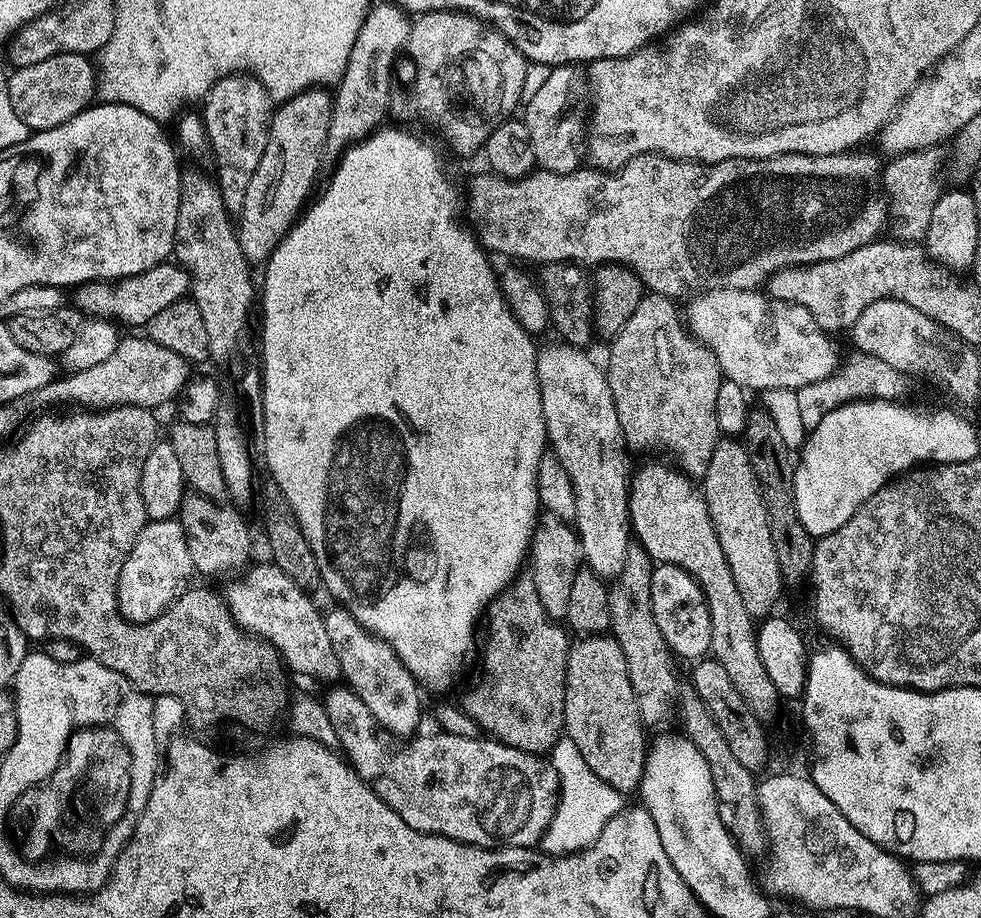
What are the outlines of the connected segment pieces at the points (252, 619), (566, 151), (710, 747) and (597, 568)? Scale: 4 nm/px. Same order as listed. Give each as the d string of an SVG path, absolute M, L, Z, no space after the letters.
M265 562L265 564L256 564L253 563L251 567L247 569L246 575L248 577L245 580L236 580L228 589L223 589L222 595L225 600L228 601L228 608L232 612L232 617L238 622L238 626L244 629L245 632L250 633L251 636L258 637L259 640L265 640L266 643L274 645L277 652L280 653L280 657L284 659L284 666L288 669L289 673L295 674L296 672L300 676L313 676L316 680L332 680L328 682L336 682L341 679L340 675L340 666L338 664L338 654L334 654L334 645L330 643L330 634L326 634L326 622L324 621L324 612L322 608L319 608L315 604L313 597L309 593L304 592L299 588L294 581L290 578L286 578L286 574L282 574L282 570L276 564L271 562Z
M571 64L553 67L550 78L546 78L534 98L523 105L522 119L526 130L530 130L530 146L534 146L536 163L545 172L570 174L581 167L582 145L586 140L586 108L580 105L580 87L583 89L585 84L585 73L579 67Z
M688 690L681 695L678 716L681 721L684 719L683 735L694 742L694 746L698 746L702 758L706 758L706 766L710 766L710 778L714 778L716 798L720 801L723 815L728 819L728 831L735 838L736 845L749 857L758 855L760 851L763 853L768 842L768 833L764 830L764 819L760 816L756 797L757 777L746 770L746 766L742 766L738 758L734 758L730 746L726 746L726 738L722 738L722 730L718 730L718 724L706 710L702 698L698 698L695 692Z
M563 342L555 343L549 348L541 347L536 358L550 452L566 468L573 483L574 527L580 537L583 563L601 578L615 578L622 574L622 566L626 566L630 547L630 468L628 472L618 410L614 410L614 398L605 369L601 365L599 368L587 356L587 351Z

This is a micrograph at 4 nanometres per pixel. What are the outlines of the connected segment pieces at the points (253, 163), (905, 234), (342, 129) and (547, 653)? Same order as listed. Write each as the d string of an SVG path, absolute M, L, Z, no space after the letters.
M247 74L222 77L203 98L202 119L208 135L207 145L210 152L212 148L216 155L219 168L214 178L219 185L222 202L230 214L238 214L242 210L250 178L254 178L254 170L258 170L258 162L266 151L273 111L274 102L266 86L262 86L262 82L258 82L255 76Z
M939 147L919 152L906 152L889 159L882 168L882 183L890 201L890 228L895 239L901 242L920 242L930 230L930 217L942 194L940 171L944 168L944 156Z
M395 2L373 3L369 7L362 22L362 30L358 32L358 39L354 42L354 50L350 50L346 70L334 88L330 130L326 134L324 147L325 161L339 160L346 149L372 135L385 123L389 115L388 103L394 83L392 67L405 51L412 23L409 13L399 8Z
M528 574L517 576L488 603L486 624L487 620L489 636L484 644L484 661L480 664L484 672L478 673L472 688L465 690L464 697L458 700L459 707L476 726L484 727L488 731L485 733L491 734L501 744L533 754L551 753L553 746L565 735L563 708L566 702L569 633L546 614L538 598L538 590Z

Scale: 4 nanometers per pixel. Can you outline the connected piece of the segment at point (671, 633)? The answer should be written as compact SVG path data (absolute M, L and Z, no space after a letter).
M656 564L650 578L650 602L654 622L658 622L662 638L666 638L677 657L685 656L688 662L695 662L709 655L710 610L704 592L689 572L673 564Z

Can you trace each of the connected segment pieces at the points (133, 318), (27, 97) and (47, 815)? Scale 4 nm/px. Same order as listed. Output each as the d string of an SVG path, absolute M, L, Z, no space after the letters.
M165 262L125 280L81 284L75 289L74 304L85 317L111 320L120 326L129 324L130 329L140 330L148 325L150 318L166 310L166 306L174 306L174 302L185 299L191 286L192 278L181 264Z
M54 54L54 58L17 68L9 75L10 102L14 102L18 118L26 122L28 129L45 132L54 126L62 126L97 99L98 68L90 61L82 54Z
M97 726L73 732L68 740L68 749L64 751L64 759L60 761L52 777L35 789L31 797L32 821L28 824L28 837L24 840L23 851L36 862L43 861L52 853L84 858L99 852L108 832L127 813L131 781L132 759L128 747L113 728Z

